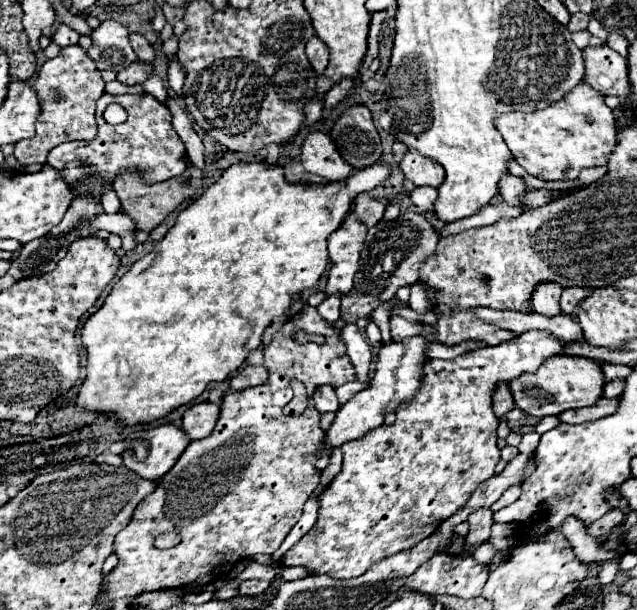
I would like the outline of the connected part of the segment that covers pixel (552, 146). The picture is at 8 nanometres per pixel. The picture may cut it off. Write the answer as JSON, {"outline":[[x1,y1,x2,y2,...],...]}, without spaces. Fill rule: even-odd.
{"outline":[[580,82,562,100,538,112,510,112,496,120,514,160,540,180,574,180,582,168,604,166,616,146,614,110,604,104,604,96]]}

